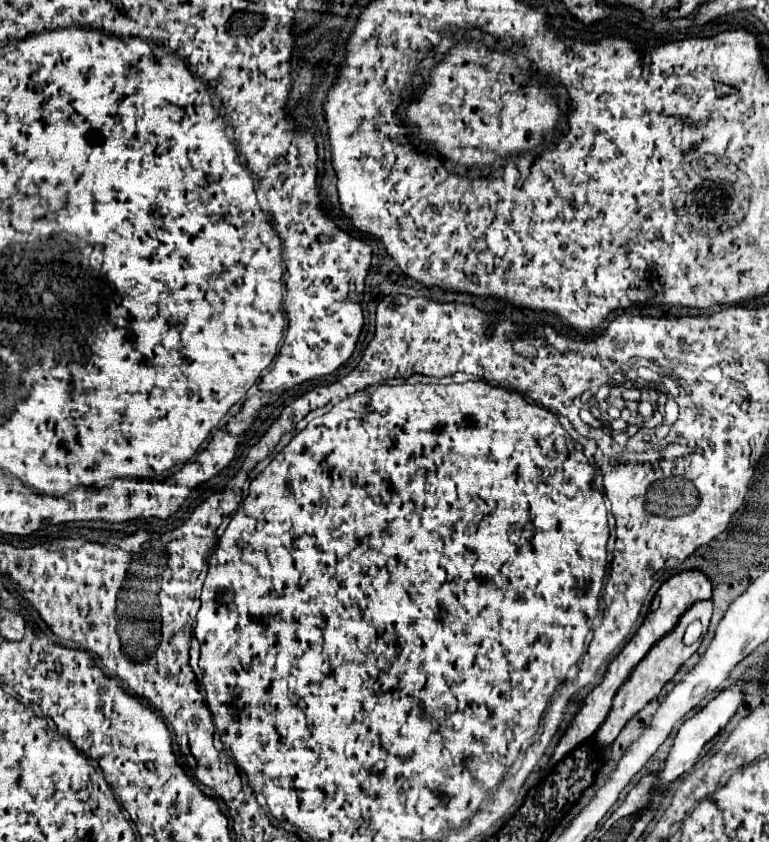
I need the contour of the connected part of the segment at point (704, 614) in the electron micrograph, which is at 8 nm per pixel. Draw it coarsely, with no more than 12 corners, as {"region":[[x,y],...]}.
{"region":[[712,599],[694,603],[636,665],[596,733],[610,745],[634,713],[698,651],[684,645],[688,623],[706,635]]}

